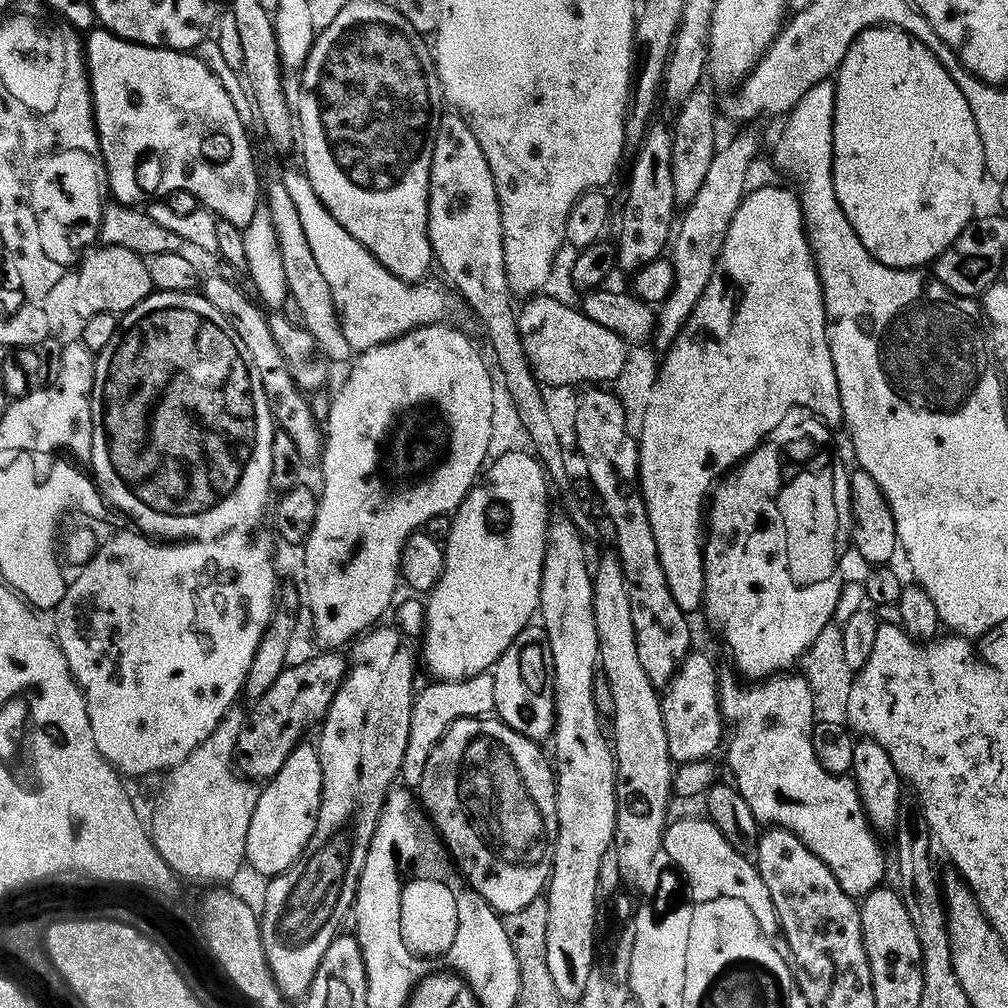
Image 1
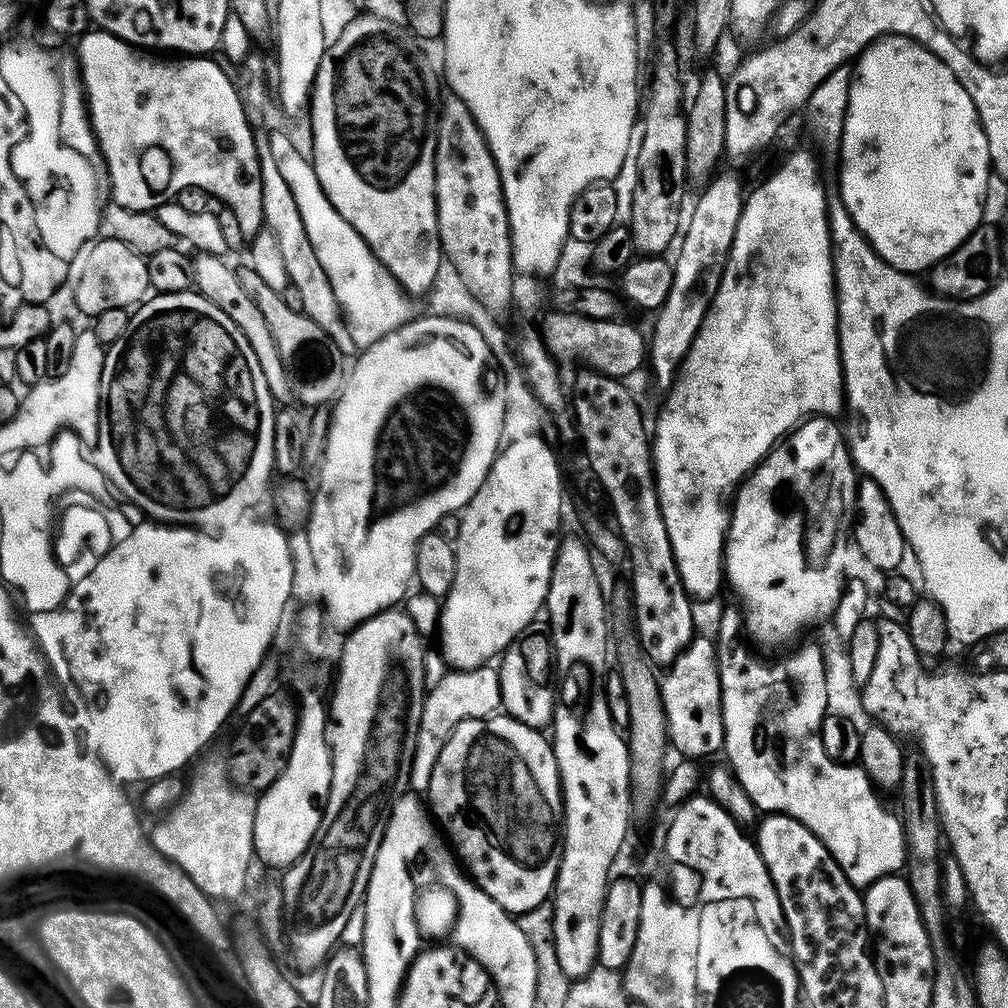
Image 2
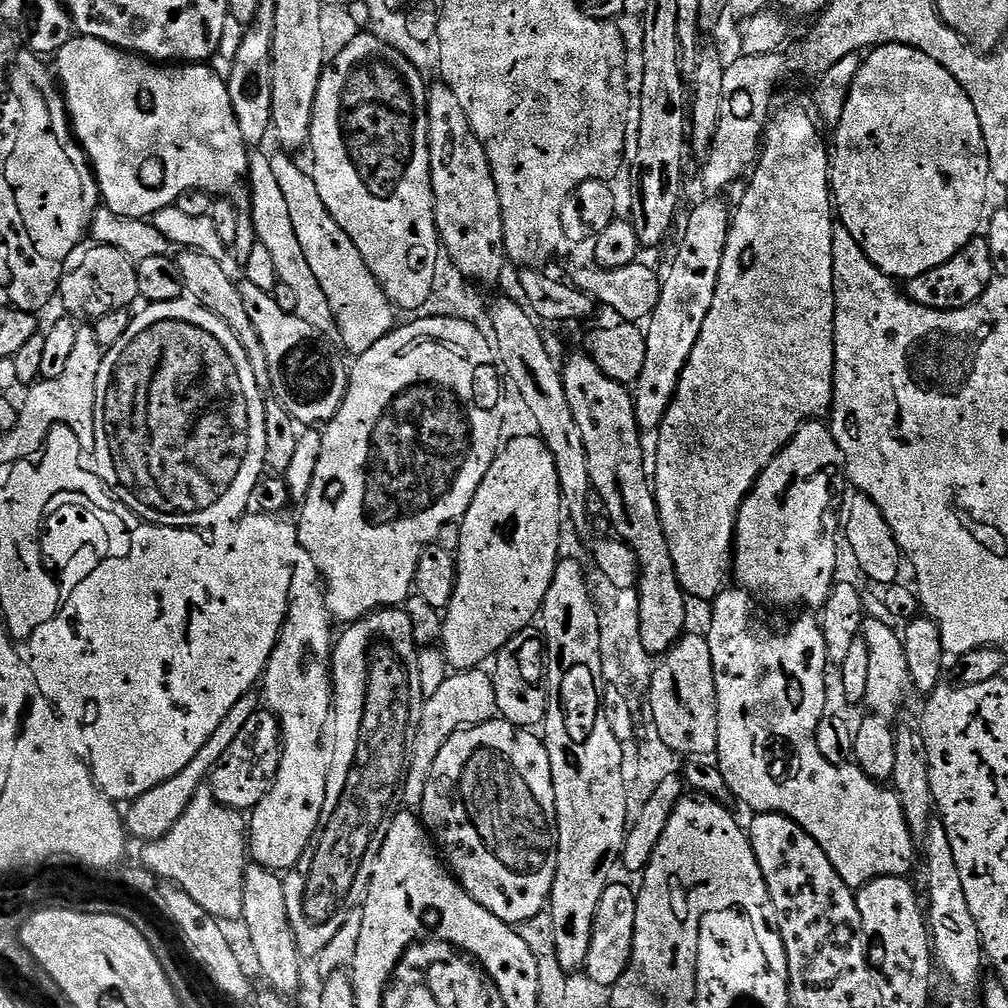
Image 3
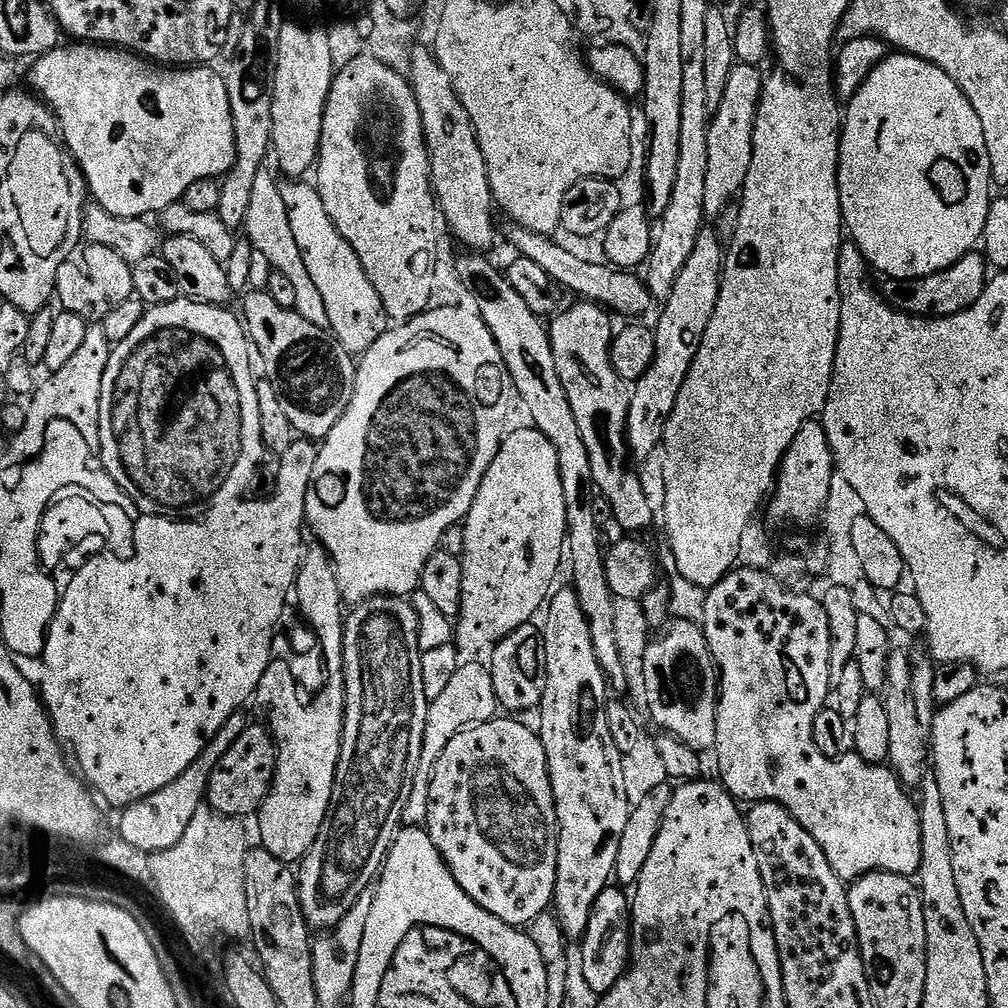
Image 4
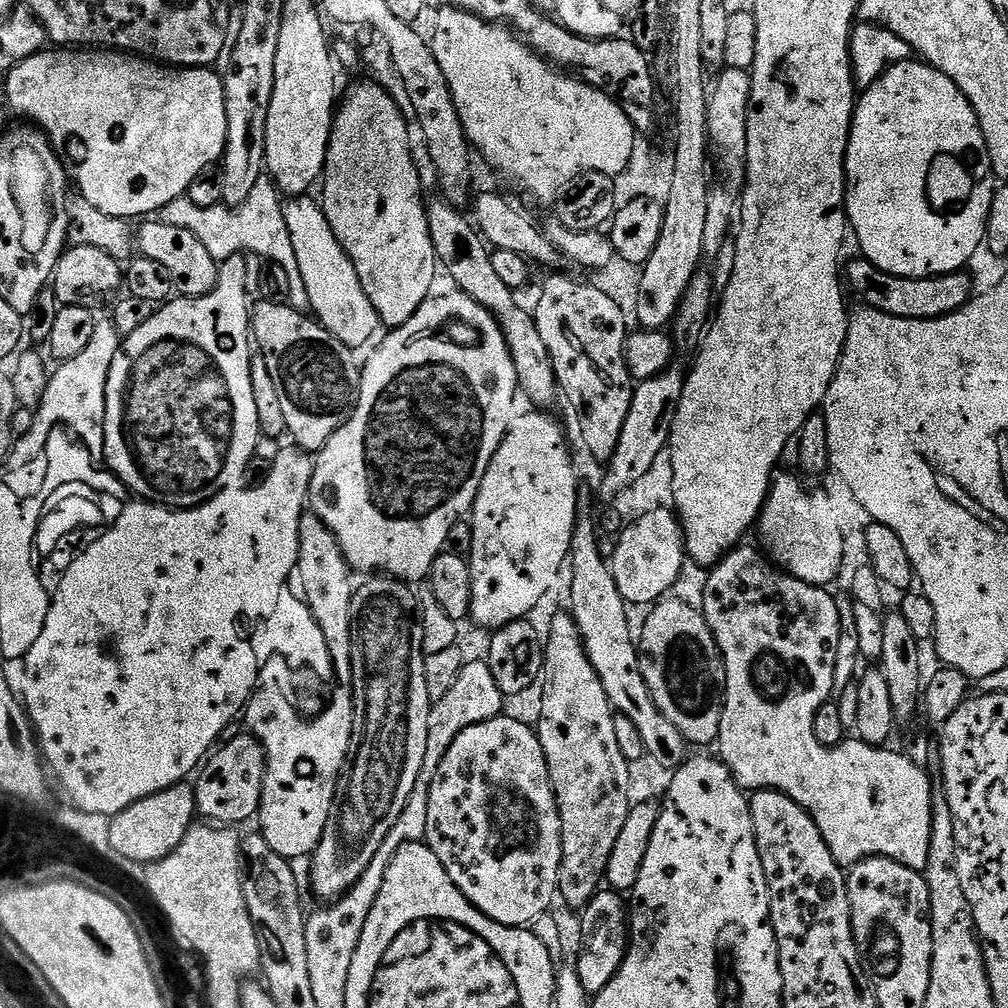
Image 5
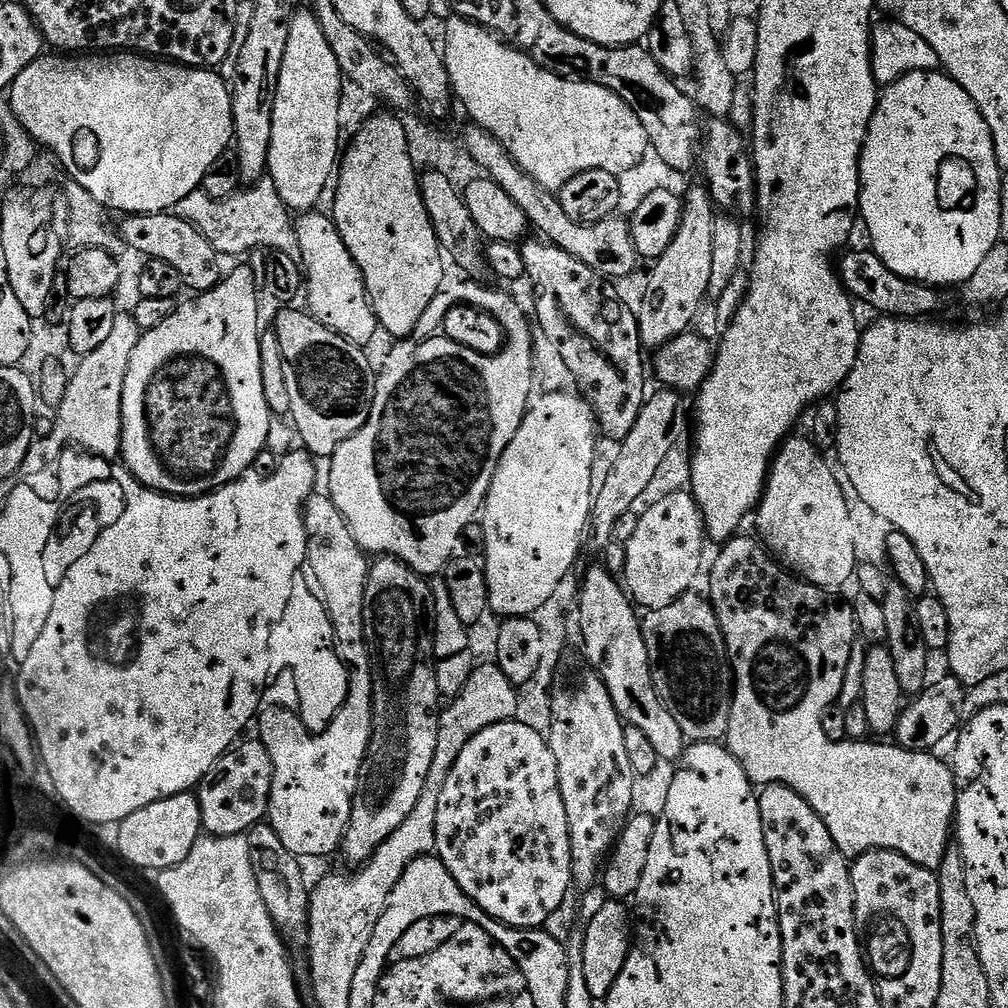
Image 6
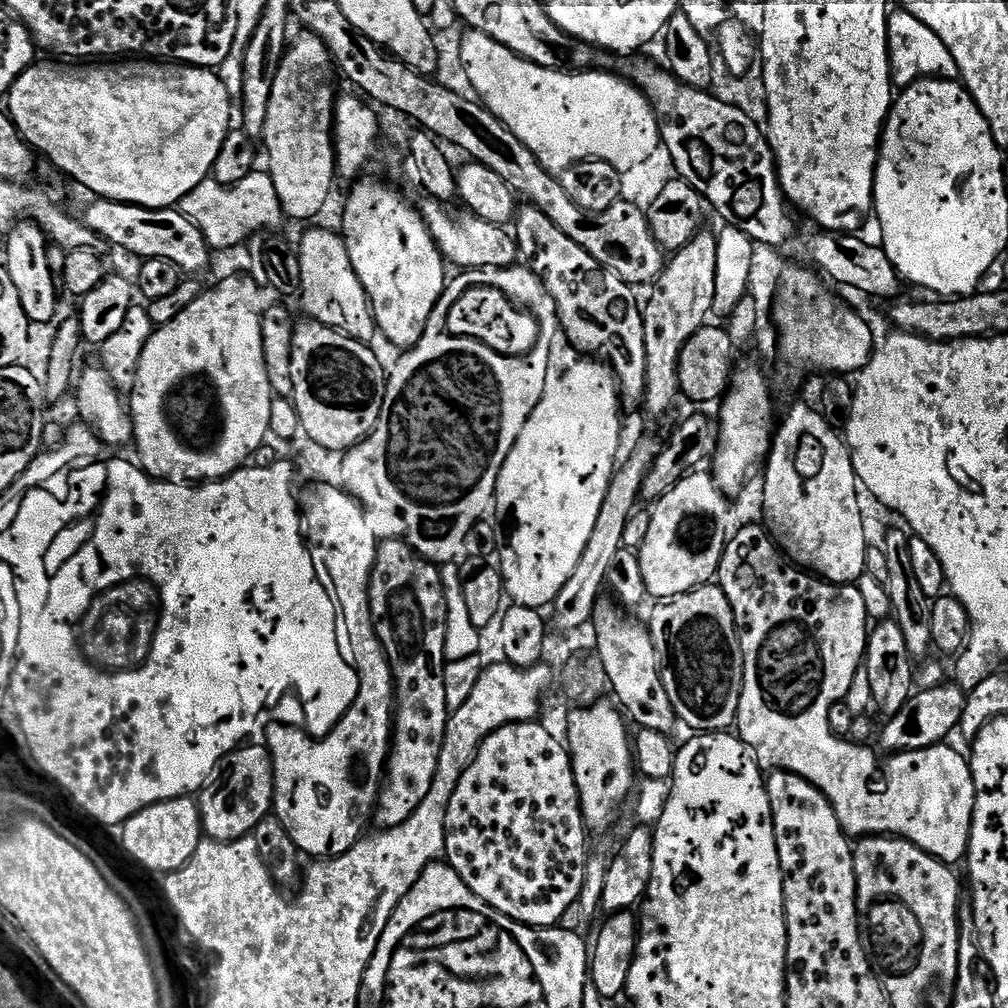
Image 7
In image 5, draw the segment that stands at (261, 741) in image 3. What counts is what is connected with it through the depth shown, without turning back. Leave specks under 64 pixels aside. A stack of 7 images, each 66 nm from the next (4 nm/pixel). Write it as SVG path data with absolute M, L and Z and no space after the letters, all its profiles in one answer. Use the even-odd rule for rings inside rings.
M236 734L233 737L229 744L221 743L207 757L194 780L197 813L216 826L241 826L251 816L253 819L259 813L263 800L268 767L268 755L264 746L251 735Z

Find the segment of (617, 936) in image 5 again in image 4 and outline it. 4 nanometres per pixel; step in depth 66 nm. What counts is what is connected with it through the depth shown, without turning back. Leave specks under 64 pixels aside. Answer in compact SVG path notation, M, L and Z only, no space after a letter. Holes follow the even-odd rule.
M610 884L598 895L580 944L584 979L596 996L604 995L617 984L631 959L631 901L622 891L621 887Z

